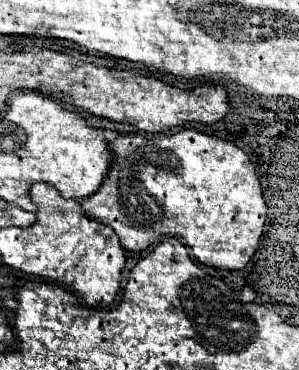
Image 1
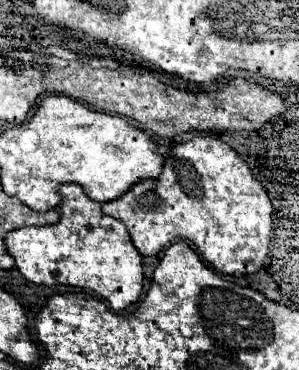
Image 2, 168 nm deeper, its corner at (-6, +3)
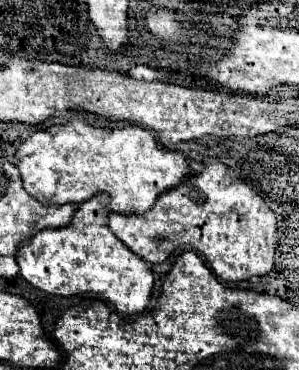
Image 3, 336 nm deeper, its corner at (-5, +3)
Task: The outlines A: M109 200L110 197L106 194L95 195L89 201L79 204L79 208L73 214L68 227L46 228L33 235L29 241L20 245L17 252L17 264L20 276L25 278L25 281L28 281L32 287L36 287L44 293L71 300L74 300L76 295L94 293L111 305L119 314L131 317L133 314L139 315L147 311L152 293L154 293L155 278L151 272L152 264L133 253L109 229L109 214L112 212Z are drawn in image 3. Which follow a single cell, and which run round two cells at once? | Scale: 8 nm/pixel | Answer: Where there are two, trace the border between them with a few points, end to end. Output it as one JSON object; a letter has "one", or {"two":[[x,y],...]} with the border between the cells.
{"A":"one"}

